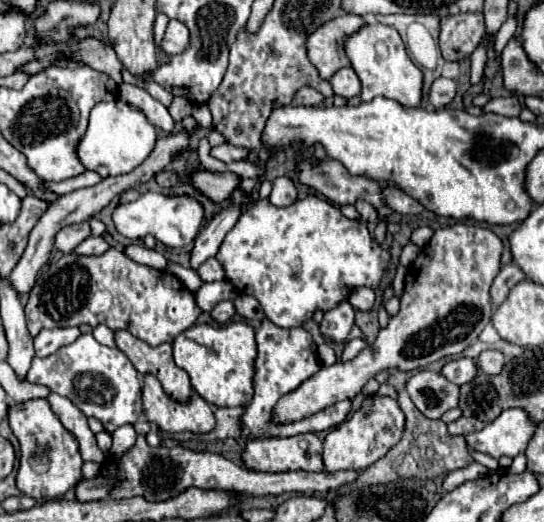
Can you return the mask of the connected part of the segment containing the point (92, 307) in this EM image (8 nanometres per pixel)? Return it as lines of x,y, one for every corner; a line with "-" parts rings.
109,249
99,257
67,253
59,261
41,269
31,301
25,305
27,329
35,337
41,329
79,327
83,323
95,327
99,323
113,331
129,331
149,345
173,343
177,335
189,329
201,315
195,297
179,279
167,271
131,261
123,251

